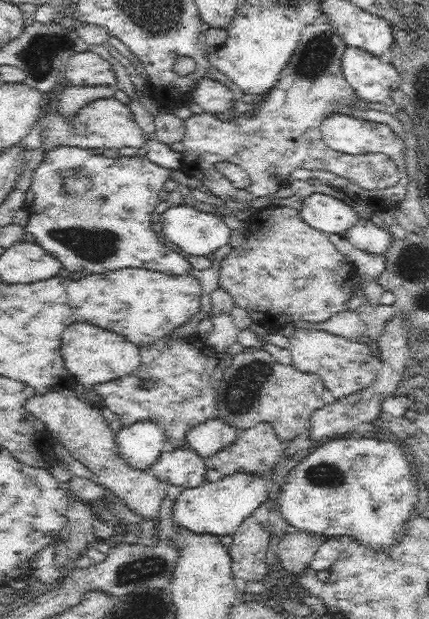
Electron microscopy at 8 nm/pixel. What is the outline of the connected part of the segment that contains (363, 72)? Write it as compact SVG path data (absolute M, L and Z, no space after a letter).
M347 46L341 58L341 69L357 97L366 103L384 102L394 97L402 79L396 67L380 60L367 50Z

